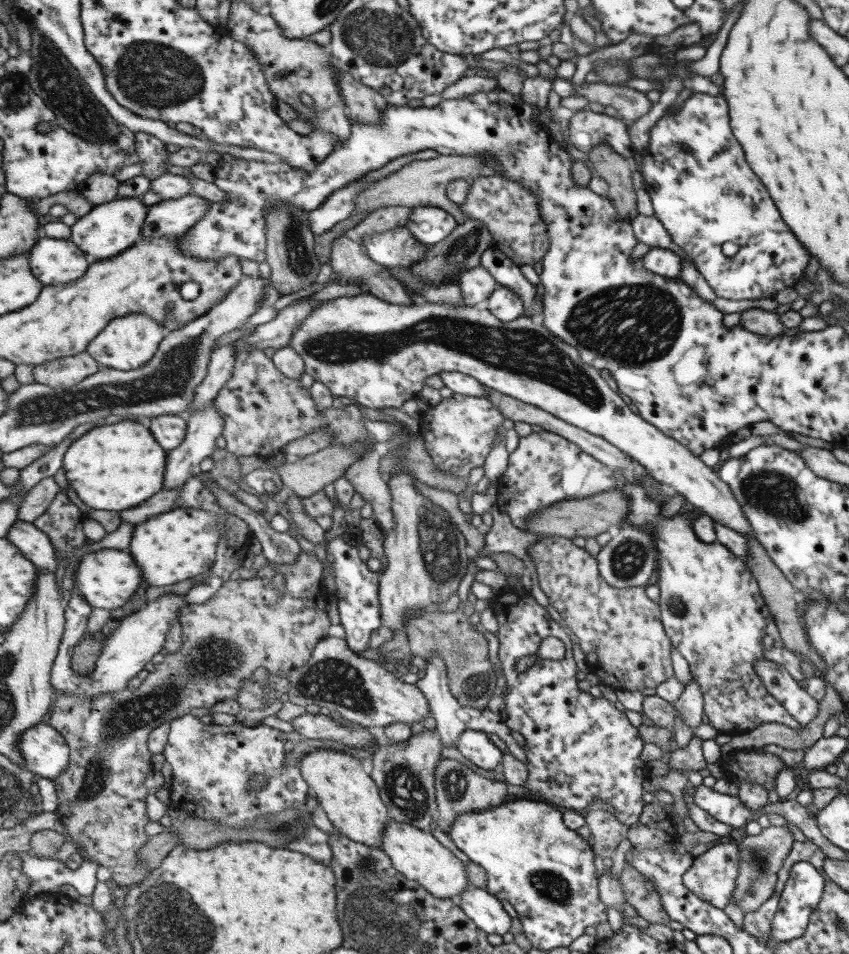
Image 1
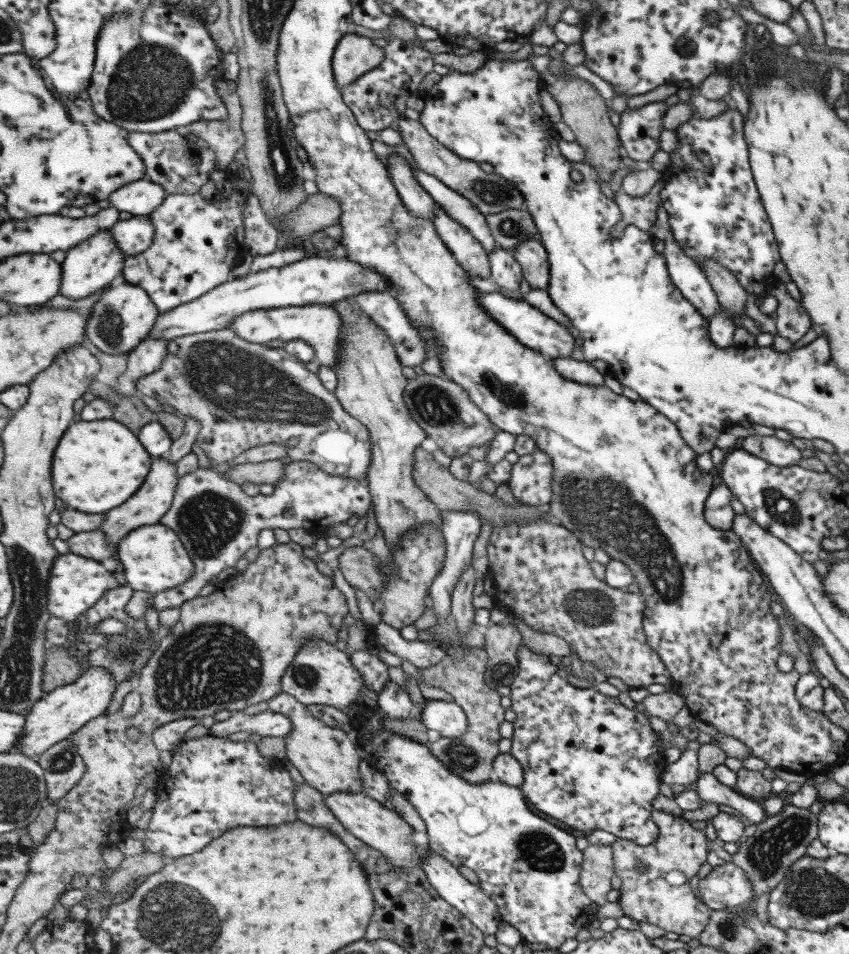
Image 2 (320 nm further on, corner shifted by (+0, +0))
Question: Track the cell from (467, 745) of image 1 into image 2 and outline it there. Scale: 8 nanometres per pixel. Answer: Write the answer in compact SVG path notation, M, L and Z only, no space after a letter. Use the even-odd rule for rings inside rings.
M427 699L422 708L422 721L435 736L461 738L467 734L468 716L455 701Z

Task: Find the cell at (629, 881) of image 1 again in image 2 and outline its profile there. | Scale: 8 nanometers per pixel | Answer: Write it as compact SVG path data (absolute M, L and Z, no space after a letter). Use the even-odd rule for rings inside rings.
M654 811L652 816L658 824L658 838L654 843L643 846L617 839L613 845L615 876L621 879L617 903L631 920L649 922L665 932L696 938L706 928L711 910L693 895L686 882L697 874L701 864L705 864L708 853L705 833L701 829L693 829L690 822L687 823L681 816L675 817L662 811ZM637 862L647 866L645 873L636 870Z

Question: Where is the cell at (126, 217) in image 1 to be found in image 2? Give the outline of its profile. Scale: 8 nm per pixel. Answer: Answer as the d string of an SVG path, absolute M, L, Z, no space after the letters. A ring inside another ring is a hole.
M111 228L94 234L92 238L86 240L83 244L68 251L67 258L62 263L63 279L60 294L73 300L81 300L81 298L93 296L95 292L104 290L110 286L109 284L122 276L126 260L127 257L119 248L118 242L112 235Z

